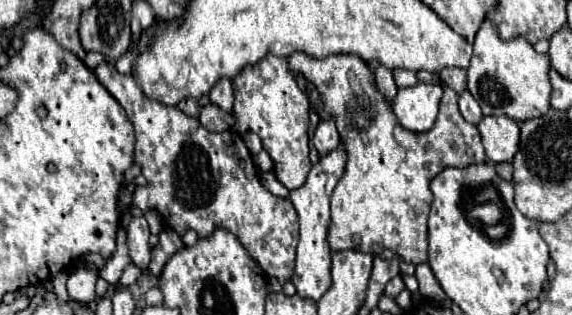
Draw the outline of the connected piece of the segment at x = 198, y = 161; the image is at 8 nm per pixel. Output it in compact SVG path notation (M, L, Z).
M101 63L95 69L95 75L99 83L119 101L135 127L135 165L141 167L141 175L147 179L147 187L135 189L133 205L137 205L143 213L157 211L163 219L163 225L177 235L185 235L187 229L195 229L199 237L209 237L215 229L227 229L239 237L249 257L255 259L267 275L277 277L279 283L289 281L293 277L295 249L299 239L297 211L287 199L275 197L267 189L263 189L257 177L257 167L251 159L251 153L247 153L243 139L231 131L211 133L197 119L185 115L181 109L147 99L135 77L117 73L113 65L109 67L107 63Z

